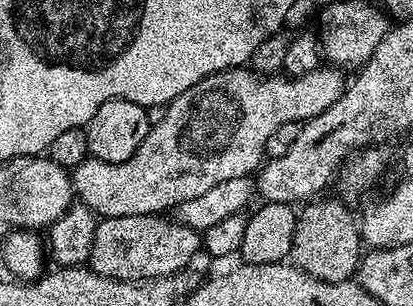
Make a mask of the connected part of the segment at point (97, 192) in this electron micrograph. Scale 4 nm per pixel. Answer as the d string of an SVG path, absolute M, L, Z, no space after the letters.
M323 64L318 70L296 78L260 76L250 68L232 68L205 76L205 80L193 84L193 88L181 92L181 96L167 103L161 124L152 126L145 140L141 140L141 148L137 148L137 152L133 152L129 160L102 162L88 156L82 164L70 171L75 198L99 218L163 214L172 211L185 200L193 200L193 196L209 192L209 188L214 188L225 180L254 175L265 161L265 140L269 140L269 135L281 128L281 124L302 124L325 112L329 104L343 95L343 74L342 69Z

